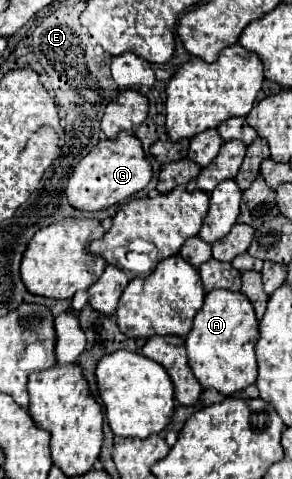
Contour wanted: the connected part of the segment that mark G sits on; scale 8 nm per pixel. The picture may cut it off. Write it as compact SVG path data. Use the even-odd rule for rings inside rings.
M118 134L114 140L102 138L86 158L80 160L80 164L70 174L68 186L66 186L66 198L72 208L84 210L84 212L96 212L110 208L114 204L124 202L126 198L138 194L148 186L152 178L150 162L142 150L142 144L132 134Z

